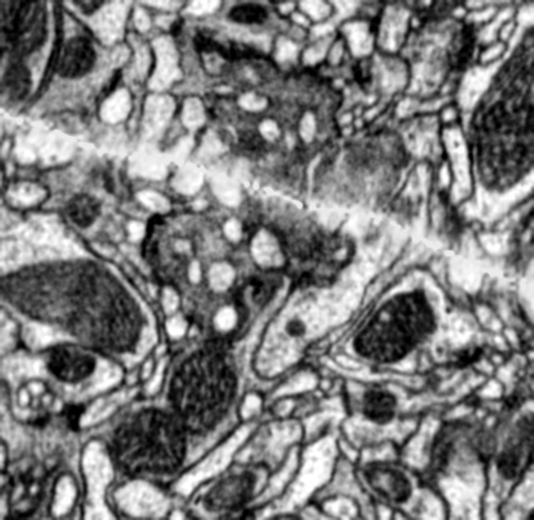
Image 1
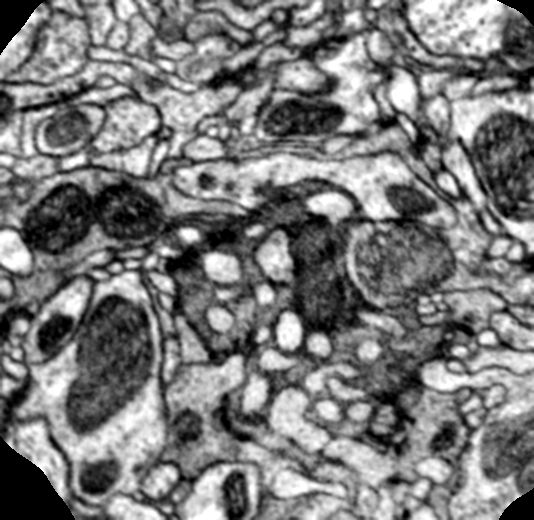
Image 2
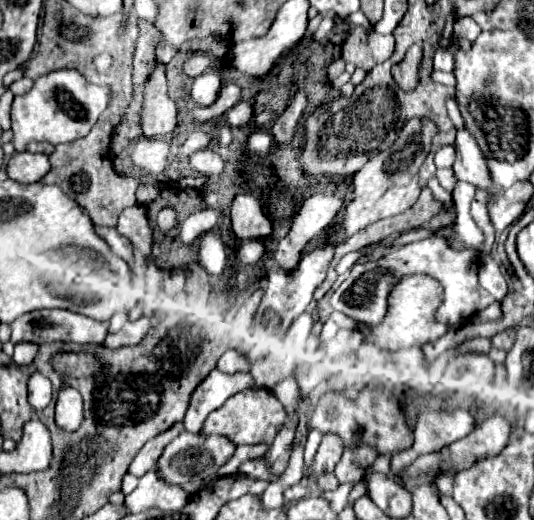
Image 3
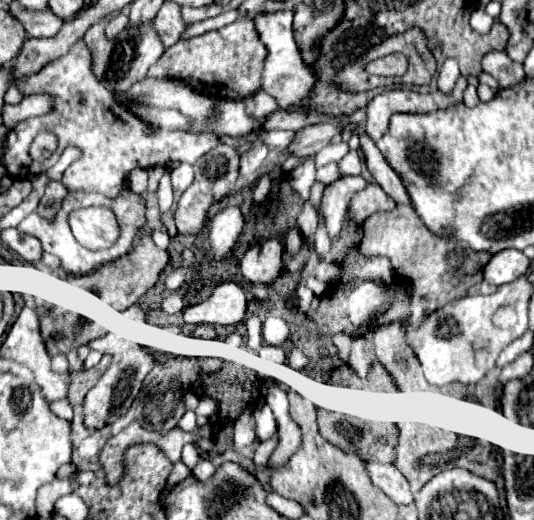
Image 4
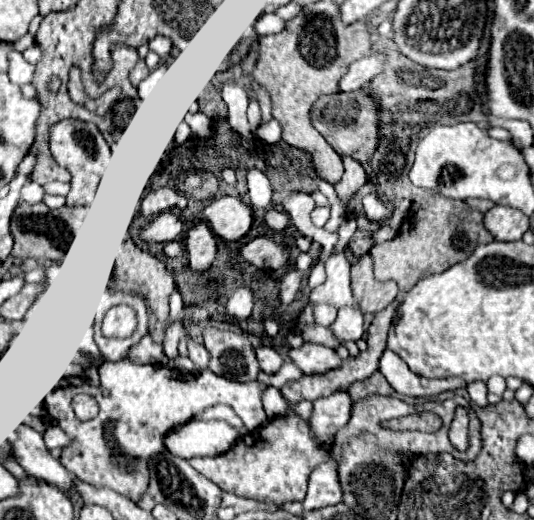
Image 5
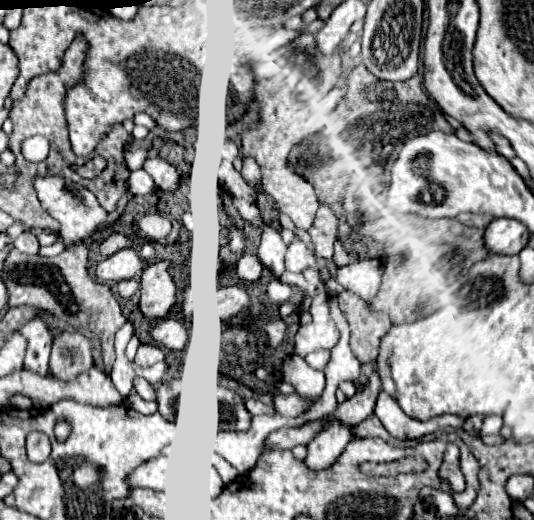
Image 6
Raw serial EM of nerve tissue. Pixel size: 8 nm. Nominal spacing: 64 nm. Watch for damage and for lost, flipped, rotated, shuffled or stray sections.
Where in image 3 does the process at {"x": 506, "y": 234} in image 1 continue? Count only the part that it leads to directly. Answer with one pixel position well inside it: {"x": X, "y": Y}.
{"x": 522, "y": 191}

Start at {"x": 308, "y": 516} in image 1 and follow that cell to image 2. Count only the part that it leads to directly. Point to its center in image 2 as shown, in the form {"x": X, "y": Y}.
{"x": 98, "y": 15}

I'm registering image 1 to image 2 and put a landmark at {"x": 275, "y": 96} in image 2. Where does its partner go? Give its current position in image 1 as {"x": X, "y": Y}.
{"x": 393, "y": 362}

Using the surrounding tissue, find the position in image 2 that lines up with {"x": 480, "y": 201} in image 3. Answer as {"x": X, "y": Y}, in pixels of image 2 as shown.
{"x": 433, "y": 113}

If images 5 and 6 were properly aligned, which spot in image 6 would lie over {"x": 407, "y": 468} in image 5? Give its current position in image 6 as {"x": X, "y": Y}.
{"x": 393, "y": 512}

